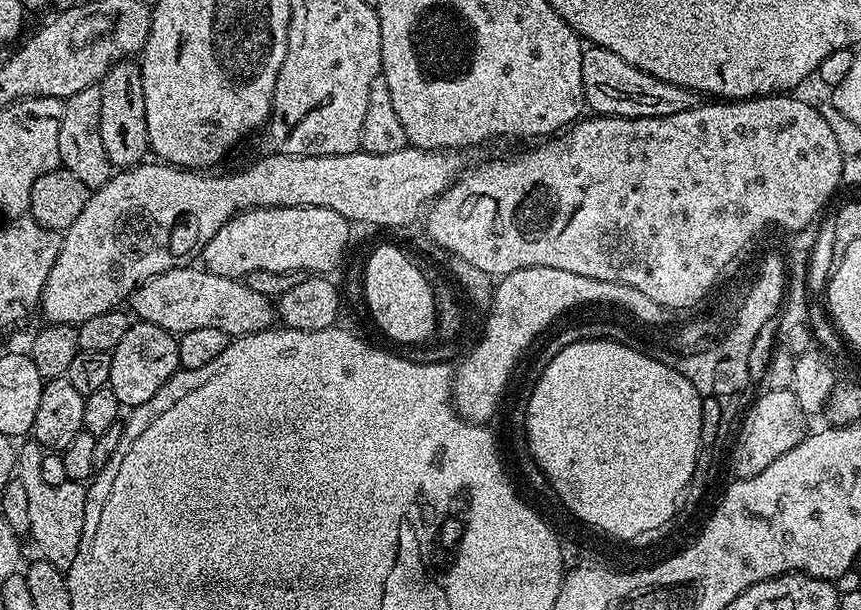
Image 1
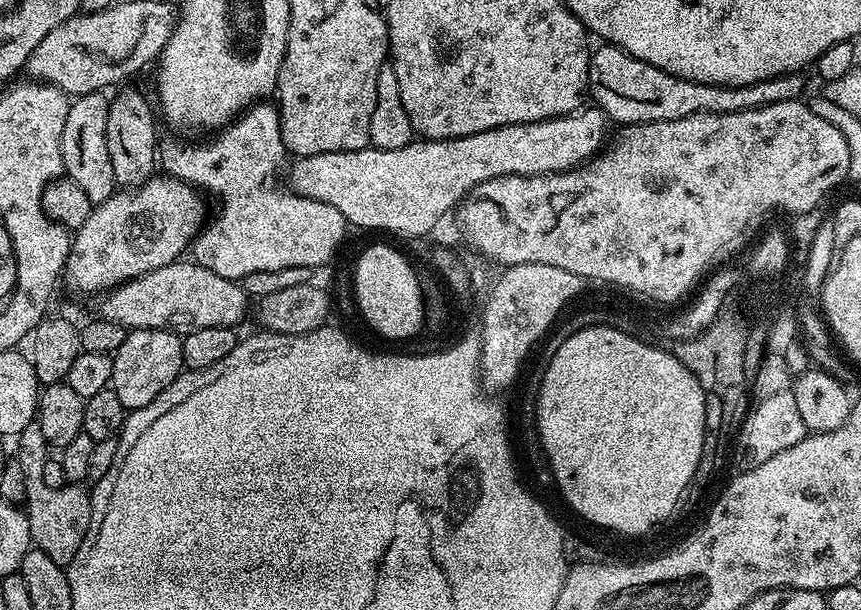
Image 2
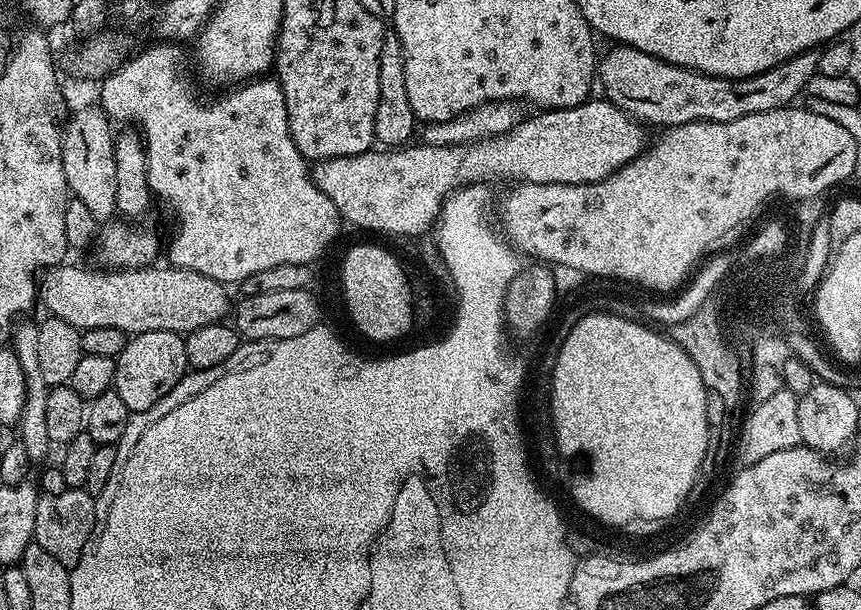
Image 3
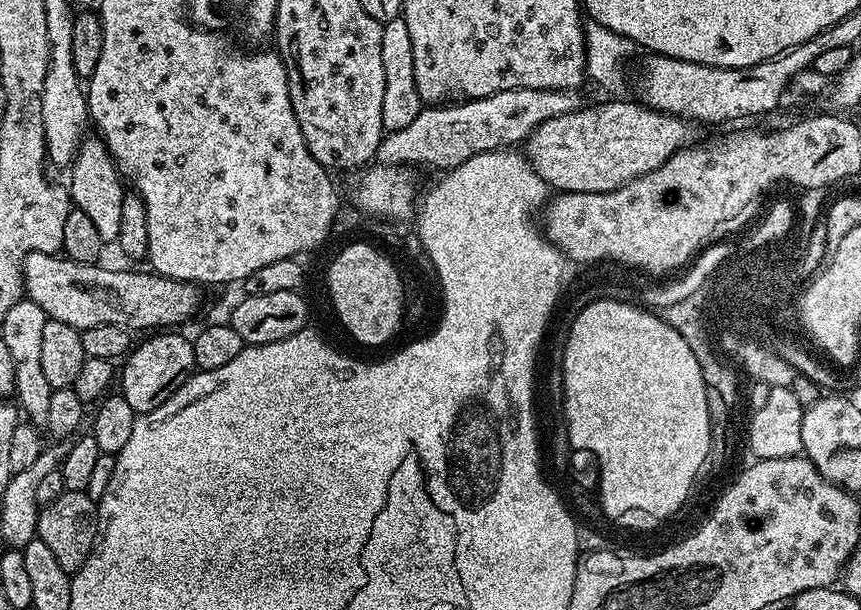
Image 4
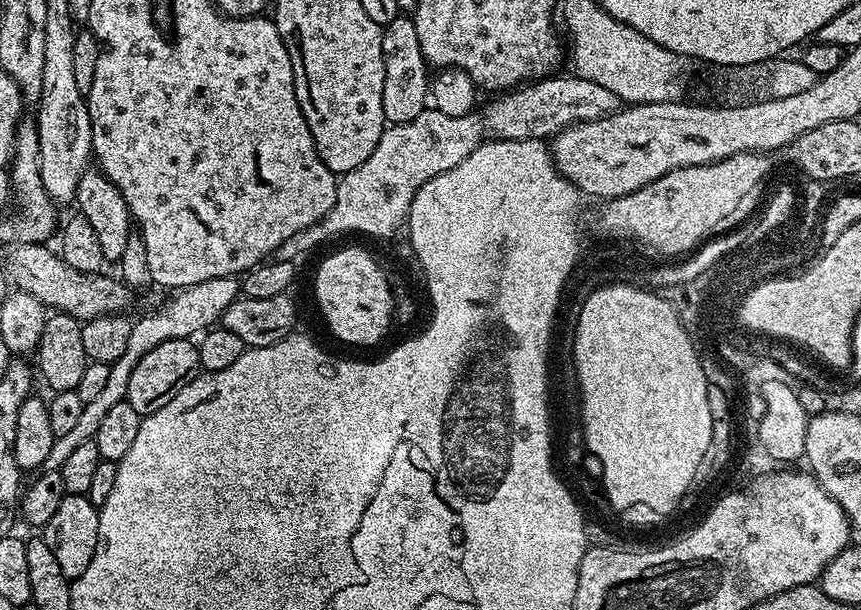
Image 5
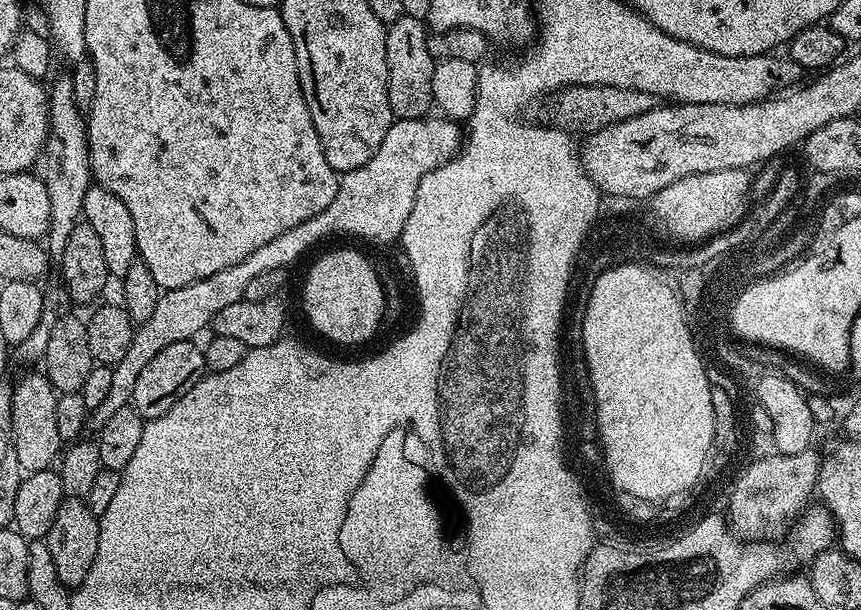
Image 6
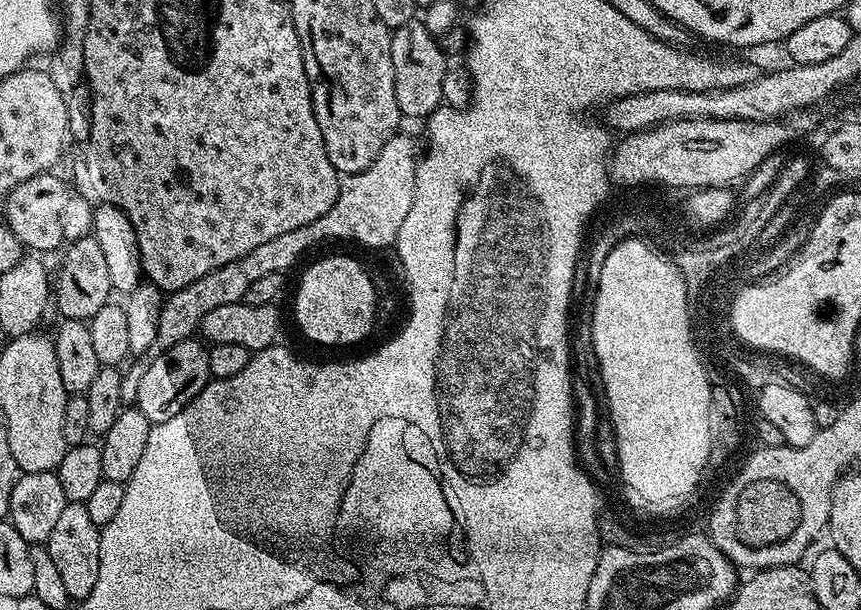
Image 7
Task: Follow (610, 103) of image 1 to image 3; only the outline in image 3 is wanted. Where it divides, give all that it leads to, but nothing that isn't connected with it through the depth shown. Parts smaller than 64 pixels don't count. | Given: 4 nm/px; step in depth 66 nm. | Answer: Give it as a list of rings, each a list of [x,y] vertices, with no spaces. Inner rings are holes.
[[[625,44],[609,48],[612,49],[598,60],[598,88],[604,91],[601,92],[603,99],[645,125],[660,124],[661,129],[699,120],[734,122],[734,118],[746,118],[746,114],[789,107],[801,99],[810,78],[817,76],[820,57],[820,48],[807,48],[802,54],[762,74],[731,80],[679,68]]]

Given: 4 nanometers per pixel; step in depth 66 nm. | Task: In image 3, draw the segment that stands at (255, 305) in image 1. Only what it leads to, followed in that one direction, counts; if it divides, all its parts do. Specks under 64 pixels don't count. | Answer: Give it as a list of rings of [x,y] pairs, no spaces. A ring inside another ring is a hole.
[[[69,262],[61,263],[55,268],[47,269],[38,280],[38,300],[45,304],[51,315],[62,318],[62,322],[70,322],[70,326],[78,329],[93,328],[94,326],[114,326],[125,334],[137,336],[143,332],[166,330],[187,334],[198,330],[207,324],[223,321],[229,315],[229,289],[218,283],[214,278],[206,278],[206,274],[198,274],[194,270],[163,266],[146,268],[126,268],[123,270],[104,270],[95,272],[92,268],[75,268]]]

